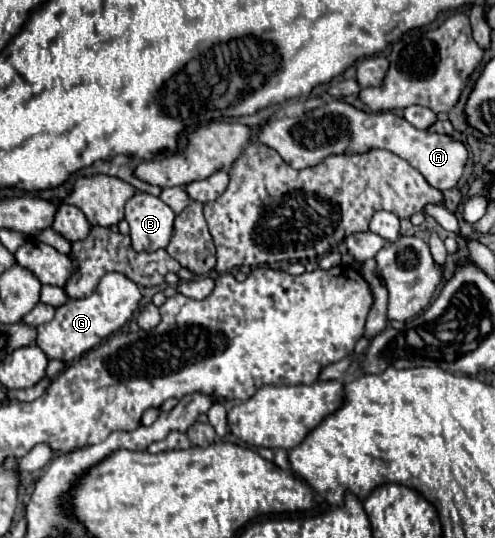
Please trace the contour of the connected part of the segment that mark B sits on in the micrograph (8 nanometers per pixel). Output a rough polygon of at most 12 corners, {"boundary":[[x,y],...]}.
{"boundary":[[158,196],[126,202],[132,248],[166,248],[176,214]]}

